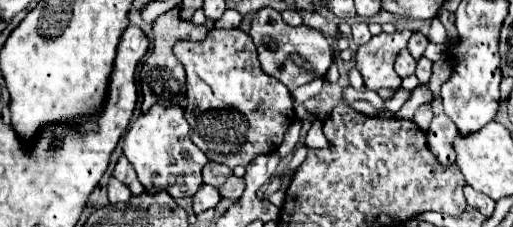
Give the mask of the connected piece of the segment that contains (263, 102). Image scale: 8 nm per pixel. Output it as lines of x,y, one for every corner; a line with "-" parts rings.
211,29
203,41
177,41
173,45
175,57
183,63
187,73
187,107
185,119
191,125
191,141
207,153
209,161
223,163
227,167
249,165
257,155
273,153
295,119
291,93
273,77
263,73
257,61
257,49
253,39
241,29

